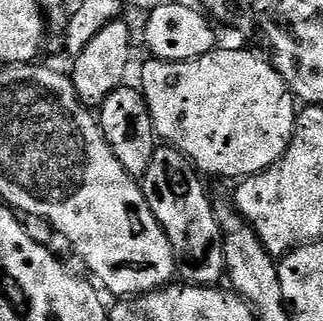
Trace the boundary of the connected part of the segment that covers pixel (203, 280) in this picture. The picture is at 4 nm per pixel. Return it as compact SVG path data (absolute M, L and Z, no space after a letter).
M169 147L155 148L152 163L148 163L148 171L140 178L148 207L170 240L177 276L188 285L214 287L226 277L226 260L220 213L214 210L205 183L192 162L179 149Z

